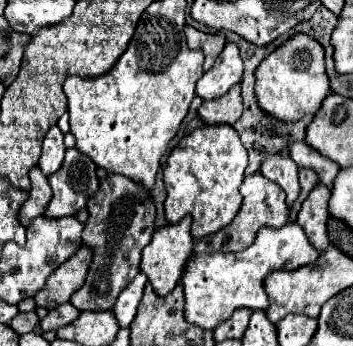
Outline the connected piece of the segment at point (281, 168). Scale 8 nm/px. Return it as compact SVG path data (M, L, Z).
M287 155L267 157L259 171L261 171L263 177L277 183L287 193L287 205L291 209L295 205L299 193L301 193L301 185L299 185L299 179L297 179L299 167L295 165L295 161L291 161L291 157L287 157Z

